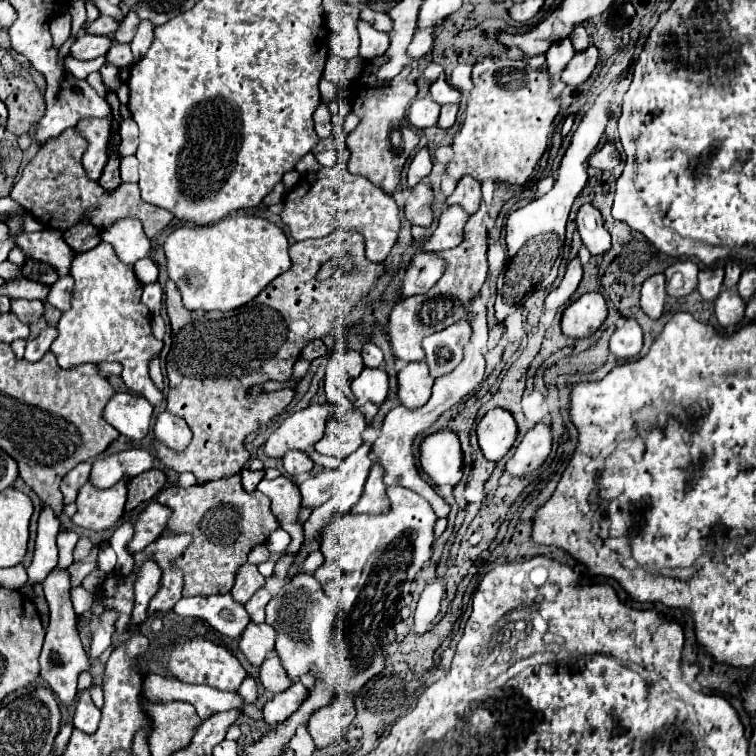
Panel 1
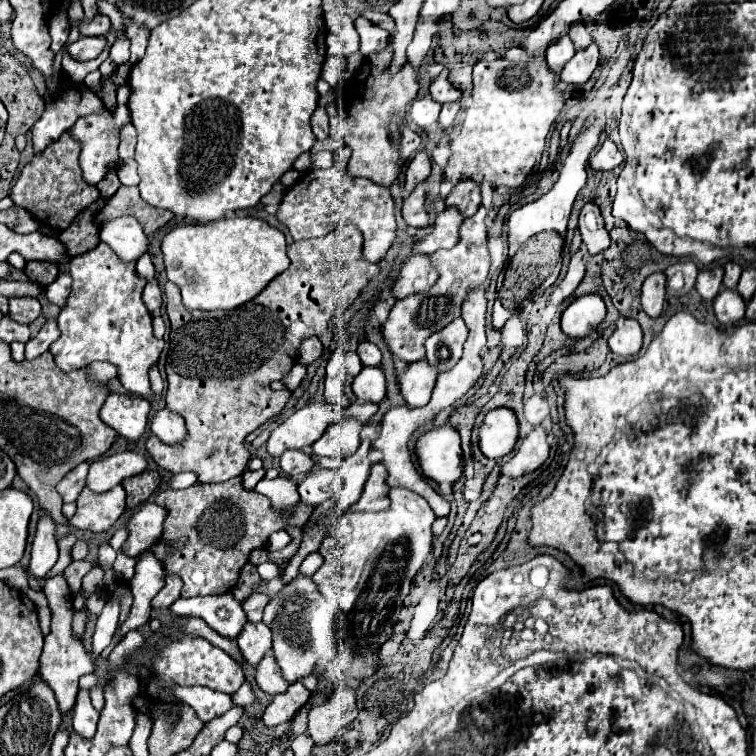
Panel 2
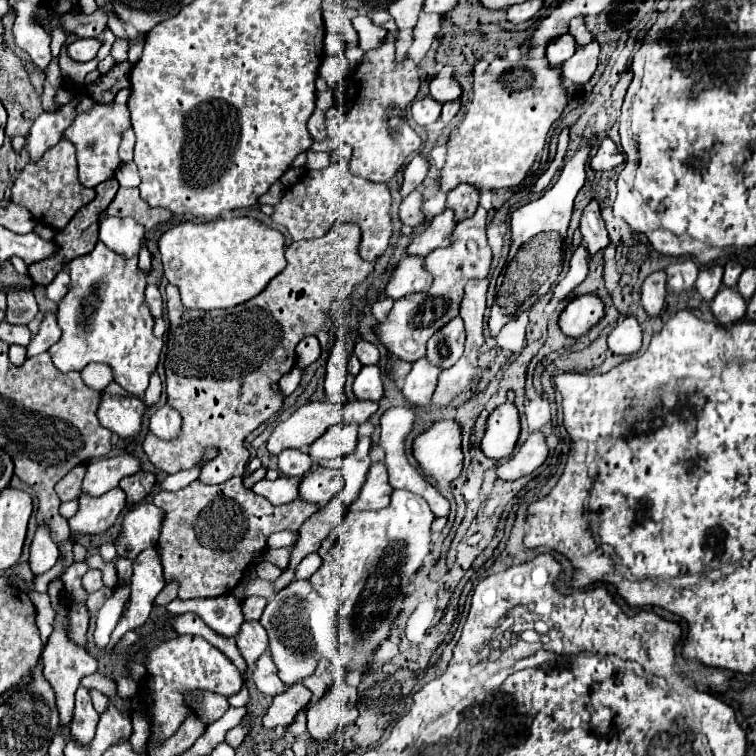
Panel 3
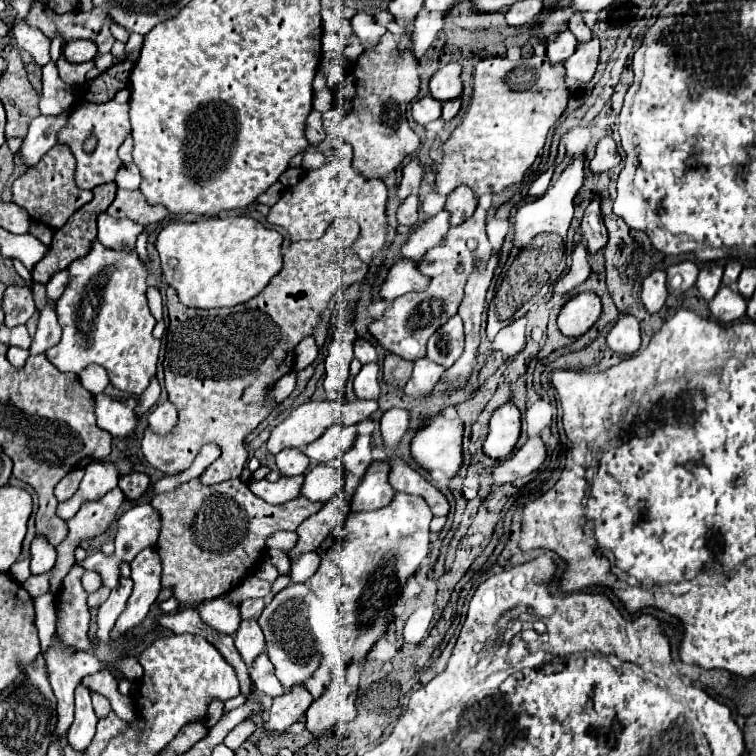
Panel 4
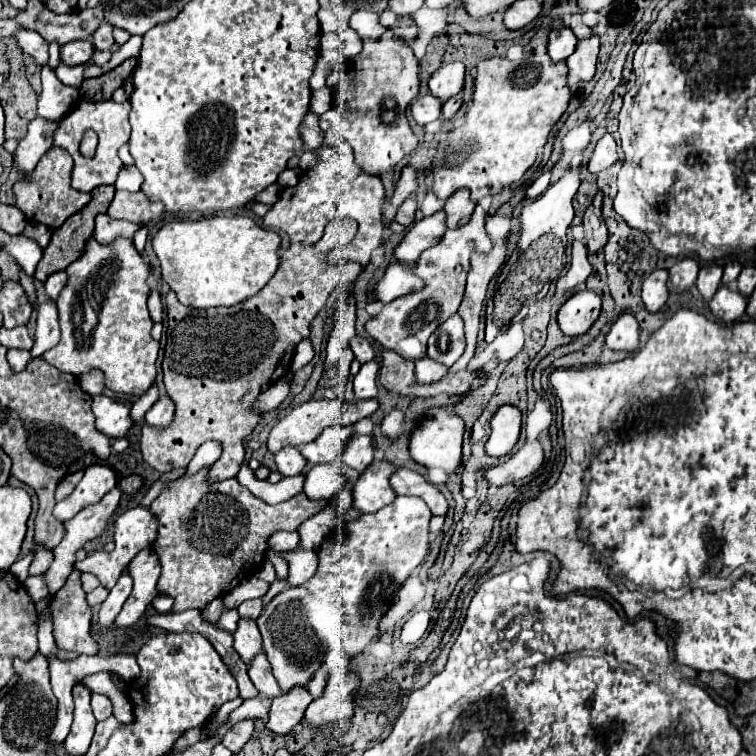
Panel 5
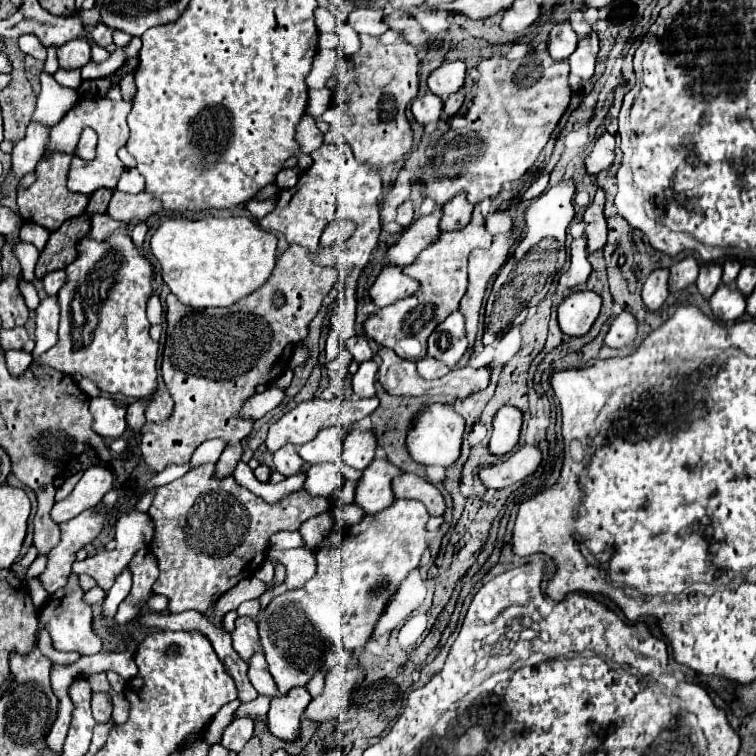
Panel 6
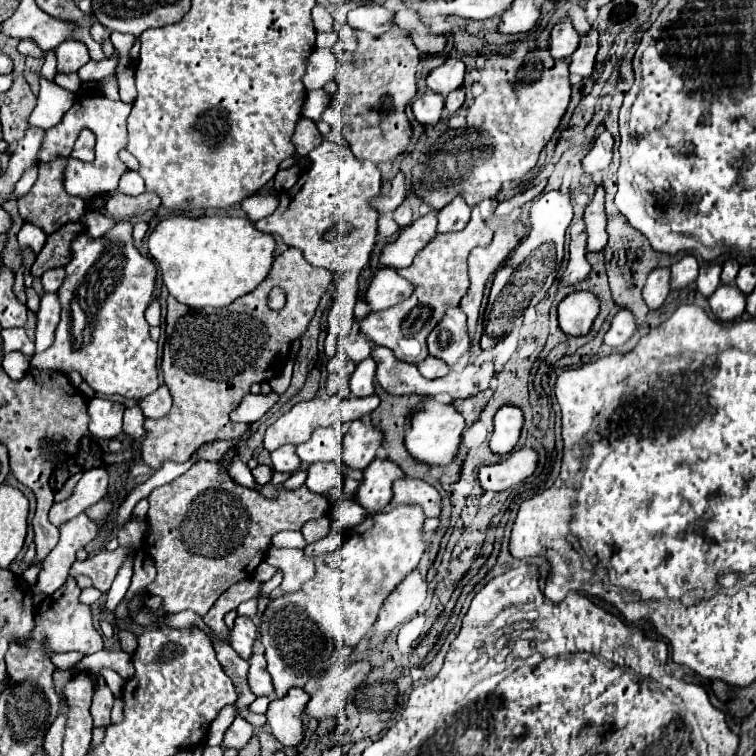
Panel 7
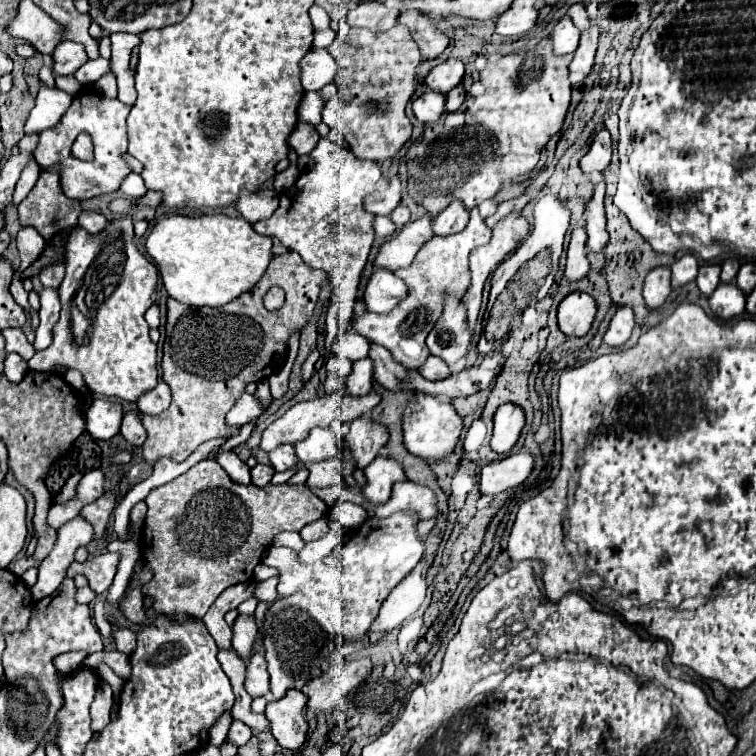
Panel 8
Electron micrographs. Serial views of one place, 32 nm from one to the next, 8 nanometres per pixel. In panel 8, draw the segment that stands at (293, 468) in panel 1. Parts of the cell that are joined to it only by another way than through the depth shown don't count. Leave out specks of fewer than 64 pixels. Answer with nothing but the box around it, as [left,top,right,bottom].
[270,444,298,472]

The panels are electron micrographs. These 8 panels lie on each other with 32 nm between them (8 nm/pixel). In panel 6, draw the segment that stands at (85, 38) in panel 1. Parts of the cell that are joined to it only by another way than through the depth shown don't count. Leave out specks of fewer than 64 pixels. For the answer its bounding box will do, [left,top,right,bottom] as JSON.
[58,40,90,68]

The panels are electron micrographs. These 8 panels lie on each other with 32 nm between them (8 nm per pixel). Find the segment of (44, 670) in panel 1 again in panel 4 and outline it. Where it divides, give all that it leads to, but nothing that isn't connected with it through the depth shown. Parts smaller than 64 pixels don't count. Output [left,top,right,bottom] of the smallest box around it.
[44,634,104,736]

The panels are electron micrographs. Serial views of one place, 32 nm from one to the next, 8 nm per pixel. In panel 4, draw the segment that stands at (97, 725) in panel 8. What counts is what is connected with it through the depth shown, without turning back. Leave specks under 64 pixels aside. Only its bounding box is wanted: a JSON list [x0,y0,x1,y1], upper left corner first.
[92,692,110,718]

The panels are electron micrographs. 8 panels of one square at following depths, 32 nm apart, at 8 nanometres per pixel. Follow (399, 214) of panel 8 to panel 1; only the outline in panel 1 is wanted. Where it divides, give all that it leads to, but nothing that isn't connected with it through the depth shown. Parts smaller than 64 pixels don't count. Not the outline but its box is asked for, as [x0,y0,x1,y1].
[404,178,434,228]

